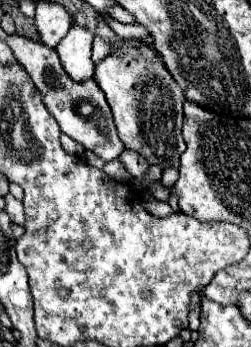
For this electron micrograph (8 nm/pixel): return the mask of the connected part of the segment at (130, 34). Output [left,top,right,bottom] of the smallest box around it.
[104,16,153,44]

